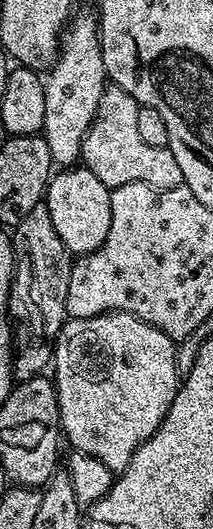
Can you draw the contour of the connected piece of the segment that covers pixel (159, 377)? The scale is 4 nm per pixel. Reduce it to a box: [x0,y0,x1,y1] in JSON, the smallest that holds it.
[54,310,178,472]

